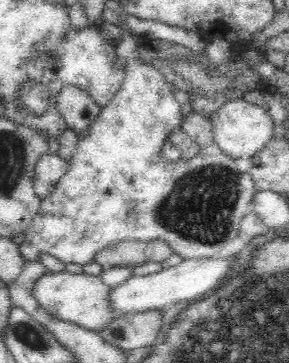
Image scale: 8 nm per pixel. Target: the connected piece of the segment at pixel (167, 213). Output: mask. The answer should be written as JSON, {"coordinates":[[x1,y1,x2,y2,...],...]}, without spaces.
{"coordinates":[[120,21,121,27,124,29,125,33,123,37,115,43,115,46,117,58,120,58,125,63,125,78,119,90,115,92,115,96,111,98,107,106,101,108,101,113,95,118,95,122,93,122,83,134,78,136,76,151,68,160,67,172,57,181,55,188,51,190,51,194,40,202,40,209,33,219,33,222,24,232,24,239,20,244,20,253,24,261,38,261,37,256,39,256,39,254,47,254,65,264,75,263,83,266,93,262,95,254,107,248,109,245,121,241,149,242,152,240,160,240,167,243,167,245,171,247,171,252,175,253,175,255,179,255,182,260,201,260,201,258,205,260,207,257,209,257,210,260,215,260,215,257,223,257,223,255,225,255,225,247,233,238,240,236,238,228,243,215,253,211,251,200,253,200,253,196,255,196,255,192,257,191,254,187,255,183,248,172,241,171,235,158,231,158,222,151,217,151,215,149,202,150,198,158,190,162,171,161,163,156,163,144,168,141,172,131,179,127,183,120,181,114,182,104,175,99,173,92,176,88,171,85,170,80,150,63,141,61,141,57,139,57,139,53,137,53,139,41,137,41,136,36,130,30,125,28,123,21]]}

